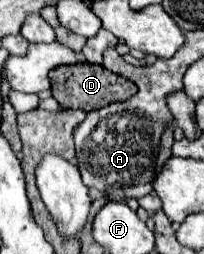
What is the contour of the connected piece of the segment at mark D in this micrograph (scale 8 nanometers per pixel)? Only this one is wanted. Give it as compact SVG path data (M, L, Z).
M75 63L67 67L57 67L49 73L49 81L51 81L53 97L63 109L93 111L117 101L127 101L129 97L137 93L137 85L133 81L107 71L103 65L91 65L91 63Z

